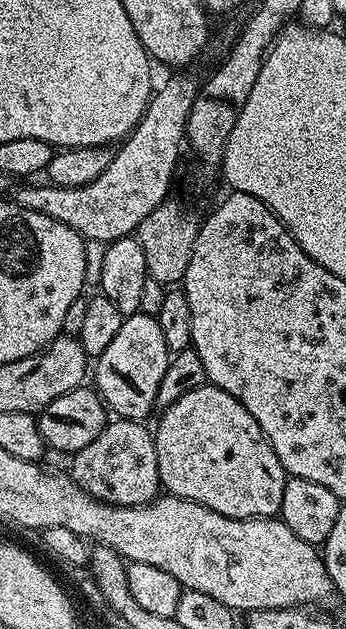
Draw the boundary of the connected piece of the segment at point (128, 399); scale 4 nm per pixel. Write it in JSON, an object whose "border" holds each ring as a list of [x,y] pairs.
{"border":[[[140,312],[124,316],[116,337],[94,362],[94,388],[116,418],[146,422],[147,416],[156,412],[157,387],[161,387],[161,378],[172,356],[171,350],[165,347],[158,316]]]}

